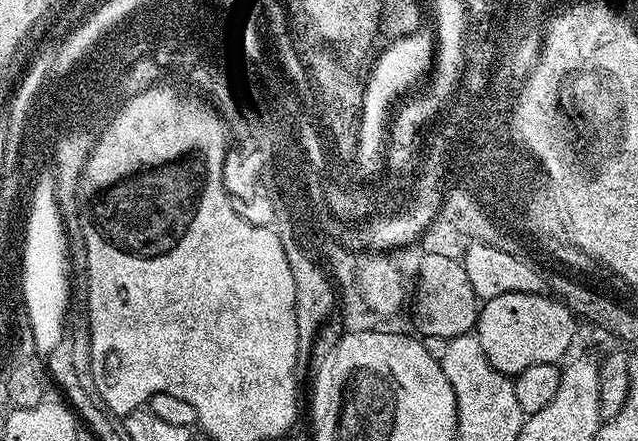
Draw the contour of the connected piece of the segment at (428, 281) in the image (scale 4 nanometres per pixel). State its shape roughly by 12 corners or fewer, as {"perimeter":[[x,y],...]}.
{"perimeter":[[427,253],[415,283],[420,336],[468,334],[481,303],[452,255]]}

